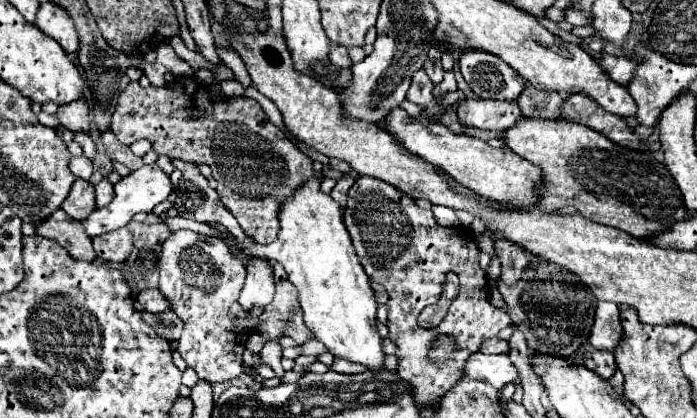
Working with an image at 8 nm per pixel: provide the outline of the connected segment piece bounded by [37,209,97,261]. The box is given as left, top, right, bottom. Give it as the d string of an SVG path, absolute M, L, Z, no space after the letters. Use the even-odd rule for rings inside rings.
M57 209L49 221L37 225L37 235L57 241L73 259L93 261L97 257L91 247L91 237L85 233L81 221L69 217L63 209Z

